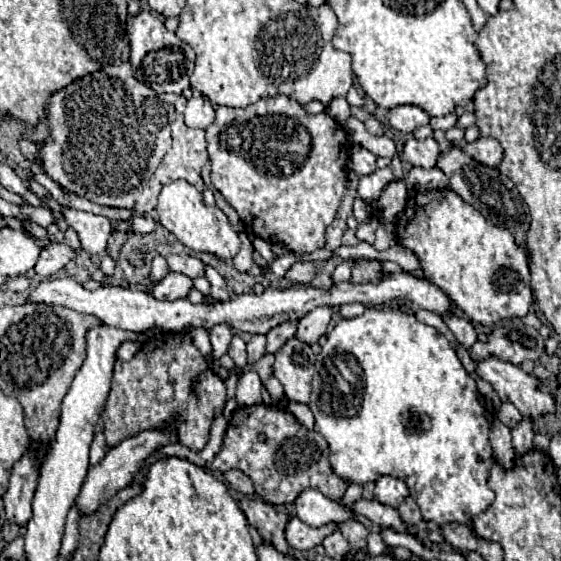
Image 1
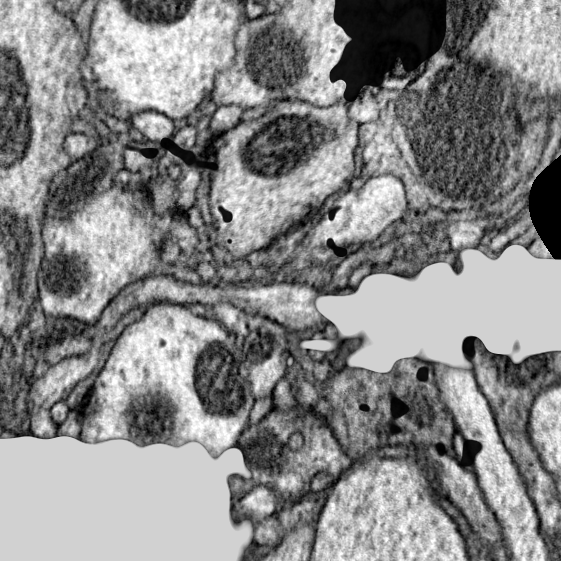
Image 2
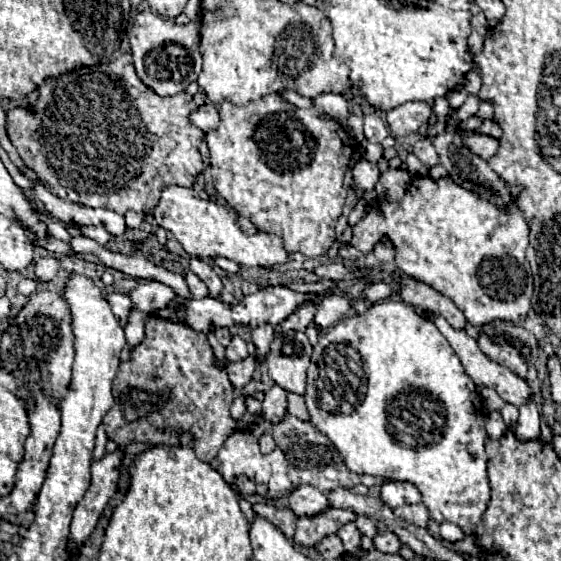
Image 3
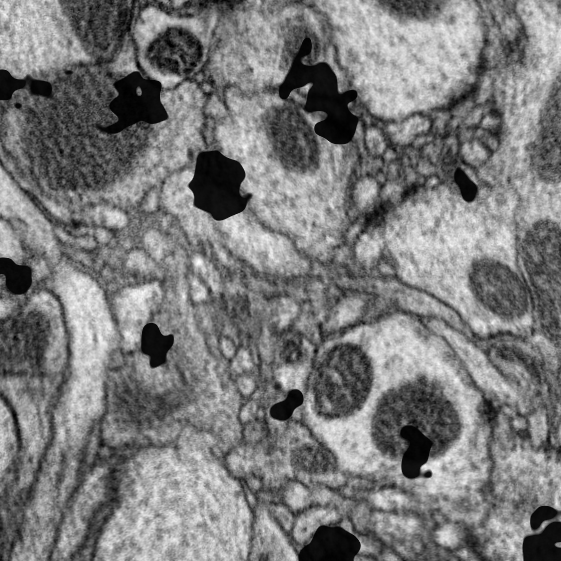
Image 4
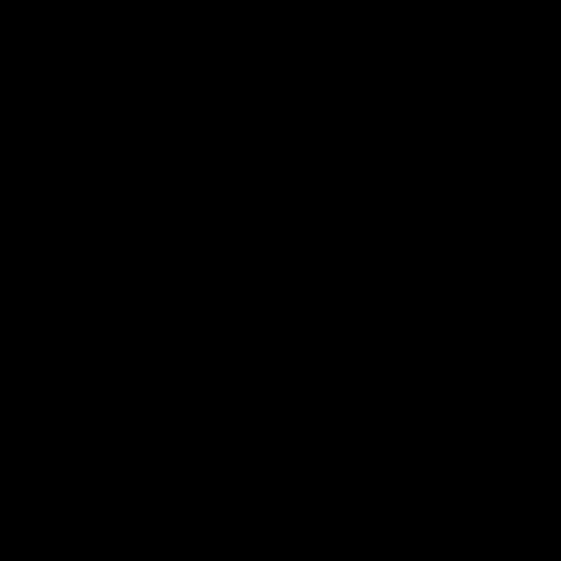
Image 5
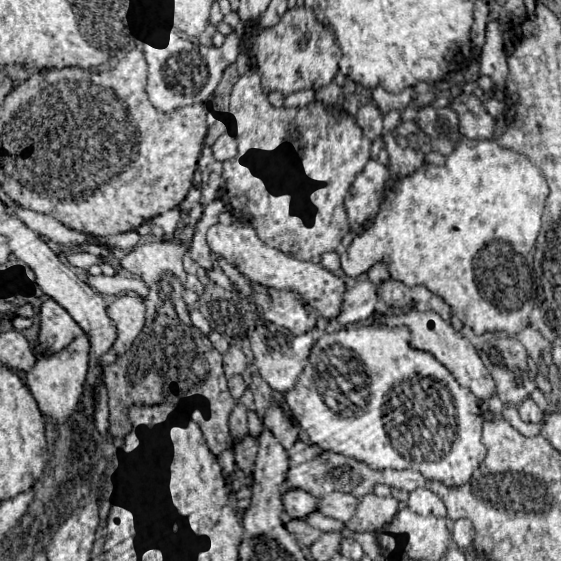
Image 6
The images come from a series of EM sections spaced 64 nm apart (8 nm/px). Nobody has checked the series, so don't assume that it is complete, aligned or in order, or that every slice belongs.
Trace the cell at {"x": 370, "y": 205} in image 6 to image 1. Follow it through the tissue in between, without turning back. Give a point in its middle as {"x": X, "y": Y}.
{"x": 363, "y": 162}

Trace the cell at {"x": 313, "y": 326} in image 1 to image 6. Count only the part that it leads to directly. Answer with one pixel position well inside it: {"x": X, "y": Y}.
{"x": 358, "y": 302}

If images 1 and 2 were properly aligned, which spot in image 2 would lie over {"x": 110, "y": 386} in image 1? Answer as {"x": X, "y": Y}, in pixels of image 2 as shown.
{"x": 440, "y": 386}

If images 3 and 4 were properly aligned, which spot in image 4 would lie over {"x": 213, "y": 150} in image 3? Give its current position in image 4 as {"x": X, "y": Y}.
{"x": 218, "y": 136}

